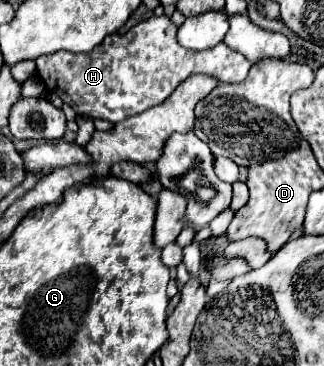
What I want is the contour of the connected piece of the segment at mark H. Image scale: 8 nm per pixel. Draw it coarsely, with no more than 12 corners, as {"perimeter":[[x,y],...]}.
{"perimeter":[[153,16],[96,51],[36,59],[78,115],[118,123],[162,103],[188,75],[246,79],[250,61],[178,45]]}

